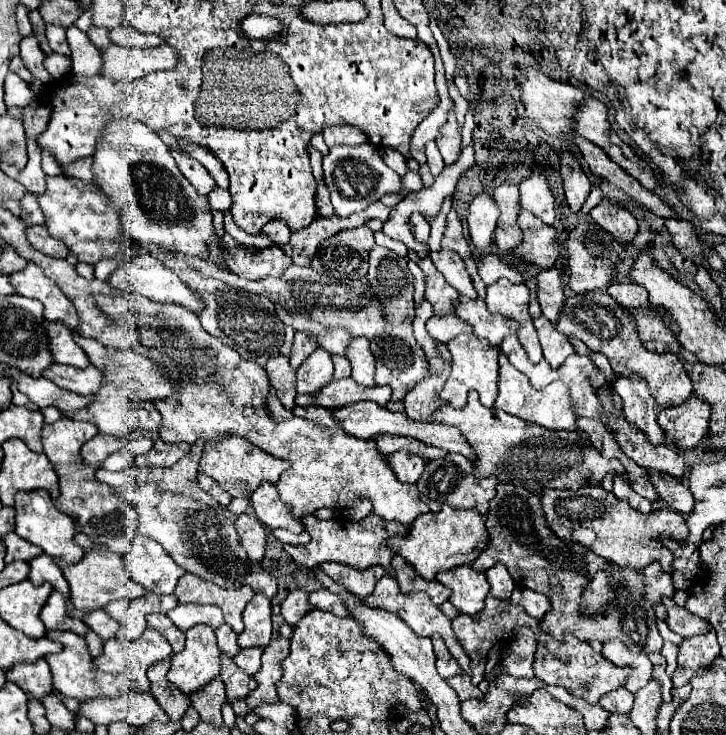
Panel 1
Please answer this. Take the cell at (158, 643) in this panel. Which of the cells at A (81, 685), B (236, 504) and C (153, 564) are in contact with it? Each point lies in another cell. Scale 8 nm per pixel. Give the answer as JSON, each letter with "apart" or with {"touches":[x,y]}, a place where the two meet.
{"A":{"touches":[101,669]},"B":"apart","C":"apart"}

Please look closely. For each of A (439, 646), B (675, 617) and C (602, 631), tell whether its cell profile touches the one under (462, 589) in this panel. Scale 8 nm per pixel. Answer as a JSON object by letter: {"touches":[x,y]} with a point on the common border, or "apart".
{"A":"apart","B":"apart","C":{"touches":[476,569]}}

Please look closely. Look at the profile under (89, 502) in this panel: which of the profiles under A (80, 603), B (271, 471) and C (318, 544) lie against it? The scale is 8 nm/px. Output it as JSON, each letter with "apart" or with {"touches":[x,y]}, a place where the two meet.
{"A":{"touches":[100,544]},"B":"apart","C":"apart"}

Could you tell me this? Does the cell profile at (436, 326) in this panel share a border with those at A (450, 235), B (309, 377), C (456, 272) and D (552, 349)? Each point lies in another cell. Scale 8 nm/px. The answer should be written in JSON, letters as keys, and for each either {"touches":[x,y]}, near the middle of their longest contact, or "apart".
{"A":"apart","B":"apart","C":"apart","D":"apart"}

